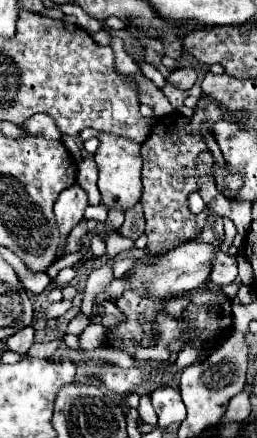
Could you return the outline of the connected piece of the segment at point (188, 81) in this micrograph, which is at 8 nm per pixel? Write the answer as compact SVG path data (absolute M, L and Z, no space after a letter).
M179 67L167 77L167 83L171 83L173 87L177 87L181 91L191 89L195 85L195 81L197 81L197 73L191 67Z

